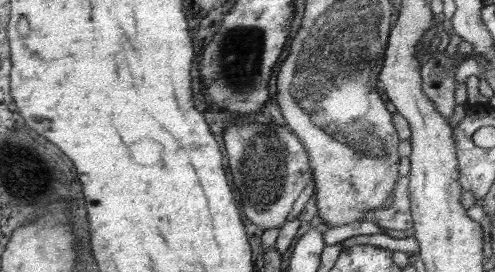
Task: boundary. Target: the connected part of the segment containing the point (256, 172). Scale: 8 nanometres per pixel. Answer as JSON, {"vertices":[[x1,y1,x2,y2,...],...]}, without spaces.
{"vertices":[[254,119,230,120,224,132,224,144,228,146,228,160,234,175,234,184,242,195,243,213,256,226,276,228,287,222,294,210,296,200,308,186,308,180,315,178,308,149,288,124,280,126,276,122,258,124]]}

